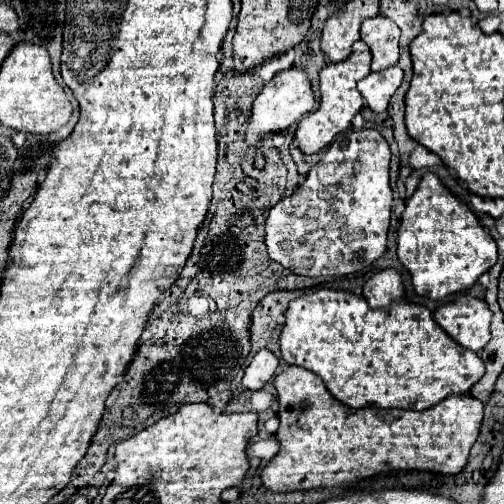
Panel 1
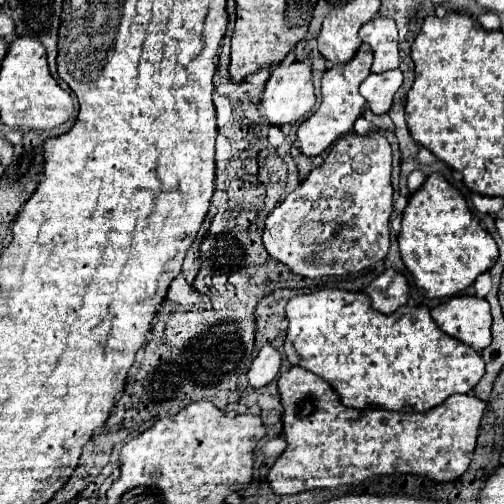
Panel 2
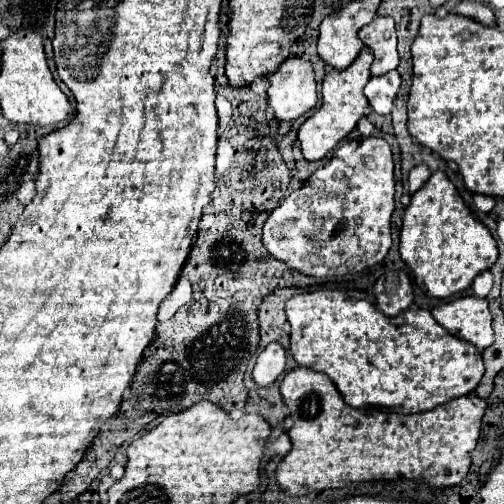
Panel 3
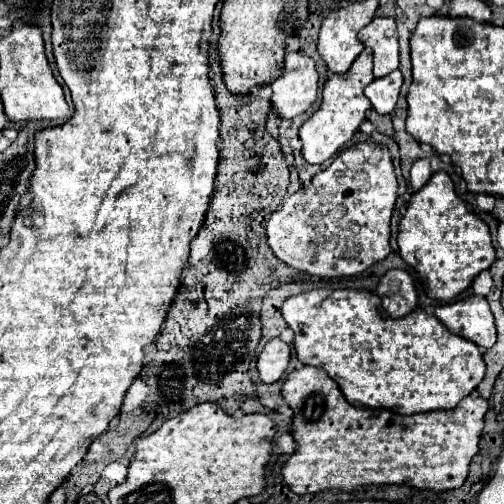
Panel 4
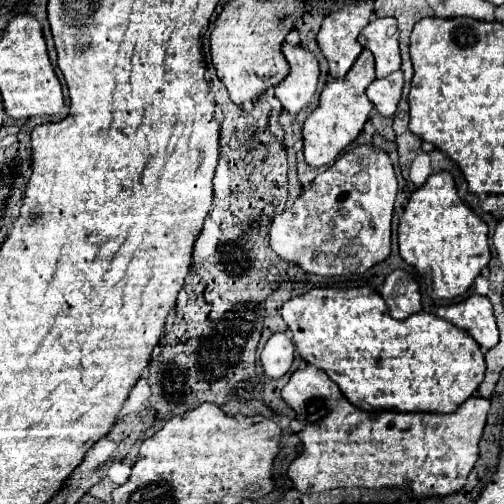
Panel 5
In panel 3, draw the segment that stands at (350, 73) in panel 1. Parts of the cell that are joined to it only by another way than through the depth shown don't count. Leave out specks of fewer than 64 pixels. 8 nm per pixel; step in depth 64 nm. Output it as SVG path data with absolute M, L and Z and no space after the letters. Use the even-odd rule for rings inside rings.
M364 46L348 68L344 70L332 68L330 72L326 72L322 82L322 106L298 130L298 140L302 144L302 154L306 160L324 158L342 138L346 138L354 130L356 122L364 116L364 110L368 108L368 100L362 94L362 88L370 80L372 58L374 58L372 50Z

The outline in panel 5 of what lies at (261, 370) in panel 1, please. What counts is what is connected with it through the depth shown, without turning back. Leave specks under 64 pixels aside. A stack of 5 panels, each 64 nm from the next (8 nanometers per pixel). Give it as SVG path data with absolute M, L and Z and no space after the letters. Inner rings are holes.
M274 334L262 354L260 354L260 360L262 360L262 368L264 368L264 374L268 378L280 378L284 376L290 366L292 366L292 360L294 360L294 344L292 340L288 340L284 334Z

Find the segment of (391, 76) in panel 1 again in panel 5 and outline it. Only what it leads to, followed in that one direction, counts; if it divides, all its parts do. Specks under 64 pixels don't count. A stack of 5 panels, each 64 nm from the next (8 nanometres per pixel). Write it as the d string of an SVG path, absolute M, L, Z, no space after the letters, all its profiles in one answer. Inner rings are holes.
M398 70L398 72L392 72L392 76L374 80L366 88L366 96L382 116L392 116L402 96L402 86L404 86L404 80L402 80L402 72Z

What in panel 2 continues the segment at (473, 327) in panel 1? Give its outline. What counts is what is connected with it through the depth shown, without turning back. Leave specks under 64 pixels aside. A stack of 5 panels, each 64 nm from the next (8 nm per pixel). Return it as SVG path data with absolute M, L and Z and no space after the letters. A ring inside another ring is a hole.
M454 296L432 310L434 322L456 340L482 352L490 344L490 306L478 296Z

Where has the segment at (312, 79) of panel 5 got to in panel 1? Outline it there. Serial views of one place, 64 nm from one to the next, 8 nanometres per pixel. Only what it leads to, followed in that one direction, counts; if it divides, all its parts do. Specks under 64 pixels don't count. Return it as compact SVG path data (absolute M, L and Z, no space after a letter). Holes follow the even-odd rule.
M290 68L278 72L256 96L254 106L252 106L252 116L248 120L248 130L246 130L246 144L250 148L256 148L258 142L274 132L284 132L288 126L294 122L300 122L300 118L314 108L314 96L310 88L310 80L304 70L300 68Z

